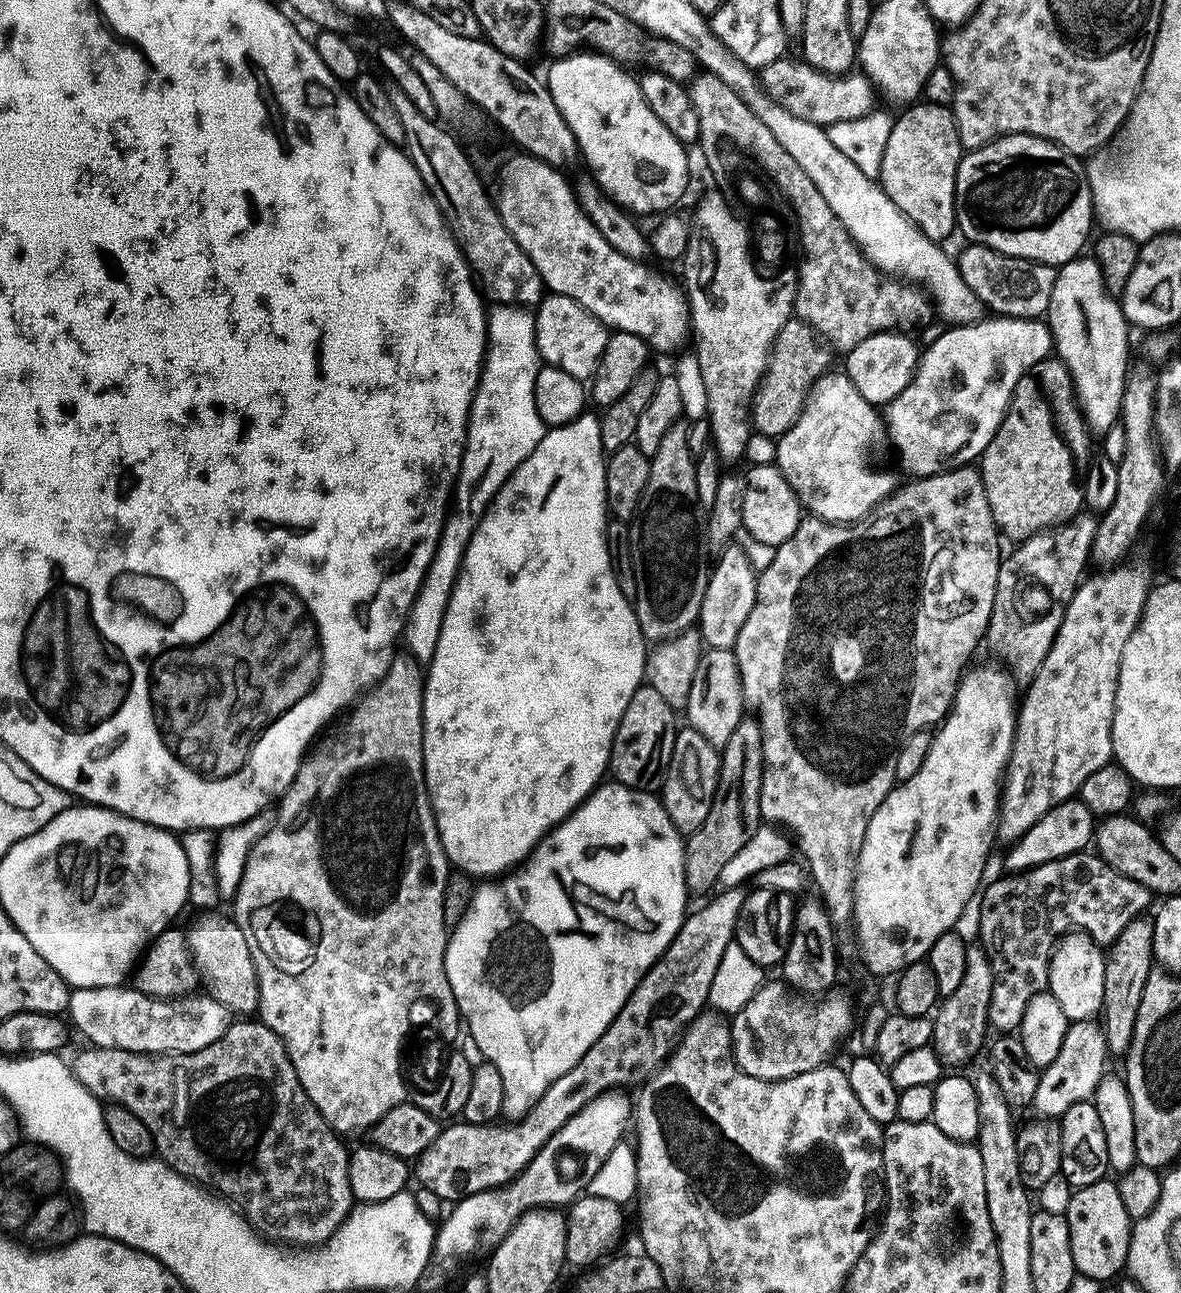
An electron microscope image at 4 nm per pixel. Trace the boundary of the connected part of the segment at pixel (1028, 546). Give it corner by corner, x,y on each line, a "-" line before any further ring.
1081,510
1063,524
1046,528
1043,532
1035,532
1030,539
1019,541
1013,547
1016,549
1013,550
1012,557
1009,560
1007,557
1006,560
1007,571
1025,581
1033,580
1054,603
1060,604
1059,606
1067,605
1079,588
1085,575
1084,567
1092,556
1097,523
1097,517
1091,511

